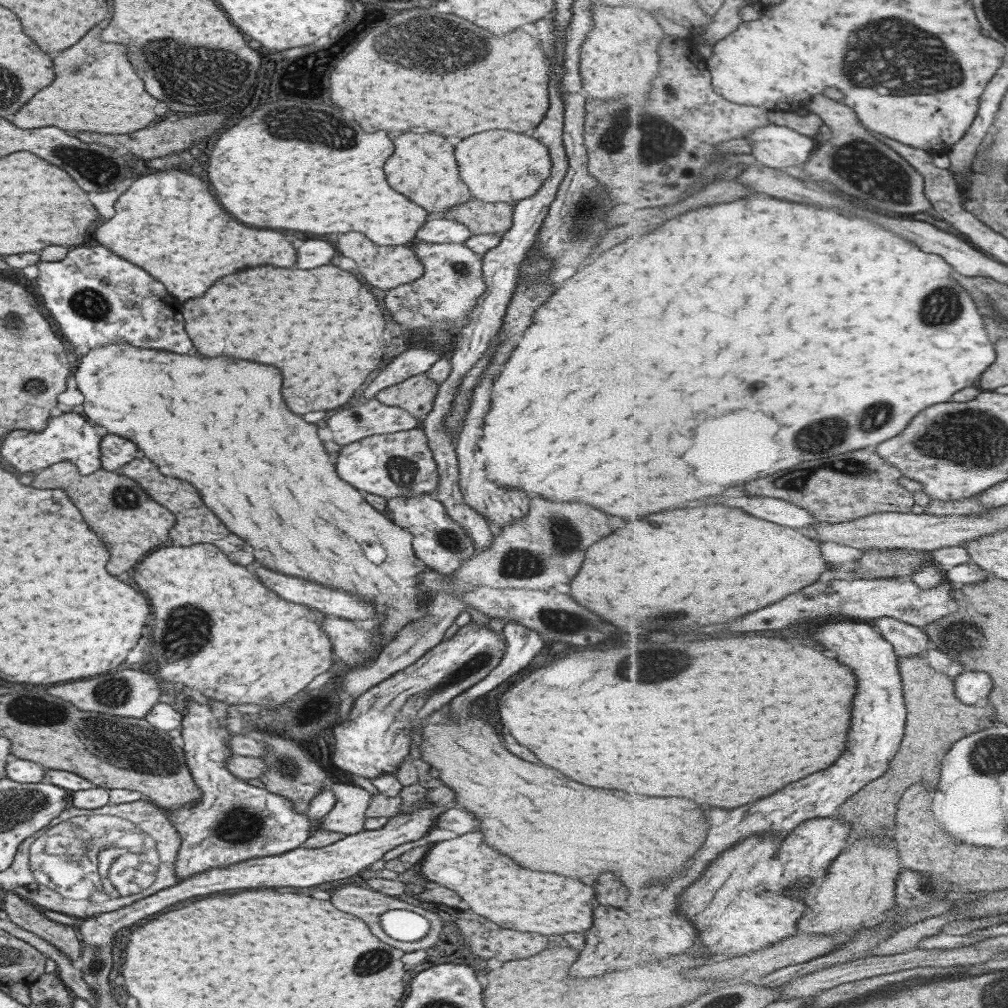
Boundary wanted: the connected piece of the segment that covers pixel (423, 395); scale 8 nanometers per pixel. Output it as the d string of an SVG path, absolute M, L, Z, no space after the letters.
M422 373L380 390L374 398L381 404L396 406L409 415L422 419L431 411L438 386Z

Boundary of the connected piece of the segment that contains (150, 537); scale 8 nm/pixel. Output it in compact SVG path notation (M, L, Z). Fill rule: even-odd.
M61 461L43 468L39 474L35 474L33 488L61 488L77 506L81 512L85 524L89 530L93 530L101 542L105 544L105 550L109 552L107 570L109 574L117 576L131 566L135 566L147 552L151 552L155 546L161 545L168 538L169 528L173 526L175 518L170 510L165 510L149 496L131 478L103 468L83 476L78 473L77 467L67 461Z

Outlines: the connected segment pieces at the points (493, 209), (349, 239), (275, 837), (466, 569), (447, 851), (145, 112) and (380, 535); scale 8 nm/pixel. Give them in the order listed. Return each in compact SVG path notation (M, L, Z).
M471 197L467 202L446 210L442 218L464 224L471 235L502 235L512 223L512 204L481 202Z
M349 232L349 234L341 234L335 248L351 258L359 272L363 274L365 282L369 282L371 286L375 288L381 288L381 290L389 290L389 288L395 288L399 285L404 285L413 280L417 280L423 274L423 267L421 263L415 258L415 254L405 248L405 246L375 246L371 244L363 234L357 234L357 232Z
M188 697L185 699L185 705L187 714L182 717L179 728L183 739L182 753L192 781L201 791L201 798L199 802L185 803L181 807L166 811L169 822L172 823L178 838L181 839L174 870L177 881L219 866L227 867L231 863L242 862L246 859L283 854L300 847L315 826L310 824L304 813L294 810L290 800L249 785L247 781L240 778L235 778L224 767L224 762L233 755L228 747L230 745L228 738L231 735L225 727L226 717L215 719L208 703L198 704Z
M537 496L529 498L529 510L525 516L518 518L518 521L511 521L510 525L501 527L499 534L492 536L487 548L475 552L448 578L457 585L468 586L468 588L488 586L489 588L545 590L552 588L557 582L569 584L571 576L575 576L575 572L581 566L583 552L587 550L587 546L591 546L593 542L597 542L599 538L611 532L607 524L609 524L609 518L593 506L585 506L579 502L547 502Z
M479 832L433 843L422 859L419 870L429 886L440 885L453 890L475 914L501 928L549 936L583 932L591 926L591 912L593 906L597 906L591 886L557 874L519 870L507 856L487 848Z
M109 20L99 22L77 44L61 50L53 58L55 80L17 110L11 120L13 126L57 126L69 132L127 134L145 128L155 118L153 108L157 100L143 90L143 82L125 60L125 48L99 40L99 32L107 26L107 22Z
M106 344L89 350L85 358L79 358L73 378L77 390L84 398L81 404L82 415L89 422L103 426L109 434L117 434L121 438L133 440L133 444L143 452L143 456L157 464L161 474L181 478L181 480L189 482L193 488L197 488L205 506L225 524L225 528L229 532L233 532L245 544L249 544L253 548L253 556L261 566L281 572L281 574L305 578L309 582L317 582L323 586L333 586L333 588L339 588L339 590L351 592L351 594L353 594L353 584L355 584L355 596L361 596L367 600L371 598L371 602L375 602L377 606L383 606L385 600L399 602L401 588L403 588L403 594L407 594L407 592L411 592L411 586L413 588L418 586L416 574L423 572L427 567L414 555L411 534L391 522L386 513L377 512L372 506L369 506L353 486L349 486L347 482L341 482L341 478L337 478L333 464L329 462L329 456L325 454L325 450L315 434L315 426L309 426L297 414L291 414L287 410L287 406L283 404L281 394L279 394L281 376L279 376L277 368L261 366L261 364L245 362L245 360L235 360L235 358L199 358L199 356L187 356L187 354L141 350L137 347L131 348L129 344Z

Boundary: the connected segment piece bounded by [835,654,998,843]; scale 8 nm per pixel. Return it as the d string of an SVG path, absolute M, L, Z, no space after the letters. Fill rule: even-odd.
M925 654L900 657L899 661L900 673L904 682L905 700L908 705L905 738L899 752L892 760L890 769L884 776L866 785L860 793L854 794L835 814L835 817L852 824L850 843L854 839L879 838L880 836L885 840L887 836L893 837L897 826L898 806L907 789L917 783L925 783L930 789L935 790L941 778L942 761L953 745L966 736L995 726L998 722L997 710L991 702L975 705L961 702L961 699L956 695L956 681L948 674L938 671L933 665L930 665Z

